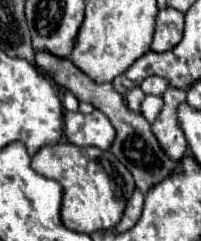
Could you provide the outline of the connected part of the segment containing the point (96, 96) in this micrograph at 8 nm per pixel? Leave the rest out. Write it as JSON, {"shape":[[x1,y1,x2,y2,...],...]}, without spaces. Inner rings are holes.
{"shape":[[38,51,36,53,36,67,38,69,44,69,48,71,50,75,56,77,56,83,68,91,72,91,78,101,86,101,86,103,92,103,98,111,102,111,110,123,114,125,116,129,116,139,110,147,110,151,116,155,116,159,120,159,120,163,124,163,124,167,132,173,134,181,136,181,136,187,142,191,142,193,148,193,156,183,164,181,166,177,174,175,176,167,178,167,178,161,172,161,168,159,168,155,162,151,158,139,154,137,152,129,150,129,150,123,146,121,144,115,140,113,134,113,126,103,124,103,124,97,120,93,114,91,112,83,96,83,92,81,86,73,82,73,72,61,68,59,58,59,46,51]]}

